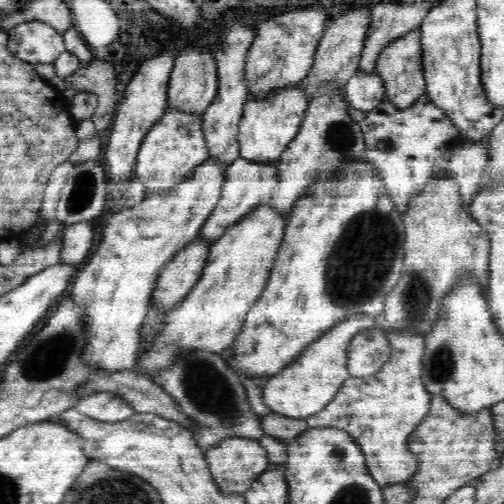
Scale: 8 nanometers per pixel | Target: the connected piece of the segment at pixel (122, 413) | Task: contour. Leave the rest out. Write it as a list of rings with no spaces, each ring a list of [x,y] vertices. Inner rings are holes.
[[[96,391],[76,402],[75,409],[90,418],[116,422],[130,418],[135,412],[128,399],[110,391]]]

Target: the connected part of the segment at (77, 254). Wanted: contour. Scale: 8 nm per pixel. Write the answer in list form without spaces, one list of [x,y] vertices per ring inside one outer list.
[[[82,221],[72,224],[64,230],[62,250],[58,254],[58,263],[81,264],[94,246],[94,224]]]

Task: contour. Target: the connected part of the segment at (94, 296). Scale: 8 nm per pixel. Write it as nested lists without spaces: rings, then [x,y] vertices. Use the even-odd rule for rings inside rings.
[[[216,155],[195,166],[190,174],[179,180],[174,187],[163,191],[152,191],[136,208],[113,213],[102,233],[98,249],[90,261],[84,264],[78,278],[71,286],[69,297],[72,297],[78,308],[84,309],[89,320],[89,346],[84,351],[84,358],[90,364],[100,364],[109,374],[130,370],[136,366],[136,355],[139,354],[139,330],[152,304],[152,292],[156,288],[163,266],[170,262],[174,255],[191,243],[201,233],[210,214],[217,208],[221,200],[222,185],[225,184],[225,164]]]

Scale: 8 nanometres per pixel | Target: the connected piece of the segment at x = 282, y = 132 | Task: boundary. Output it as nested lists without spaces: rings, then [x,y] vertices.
[[[304,82],[280,87],[277,91],[263,92],[246,101],[240,119],[237,136],[240,152],[245,159],[257,160],[259,163],[270,163],[281,157],[282,151],[298,134],[307,110],[308,95],[304,91]]]

